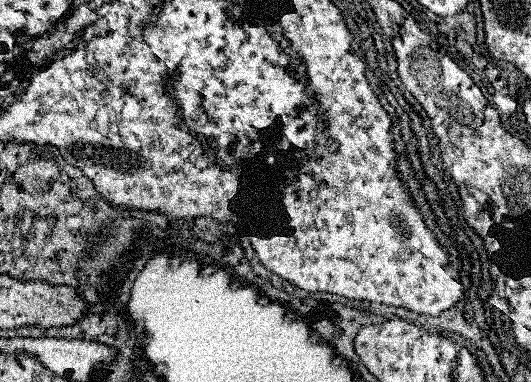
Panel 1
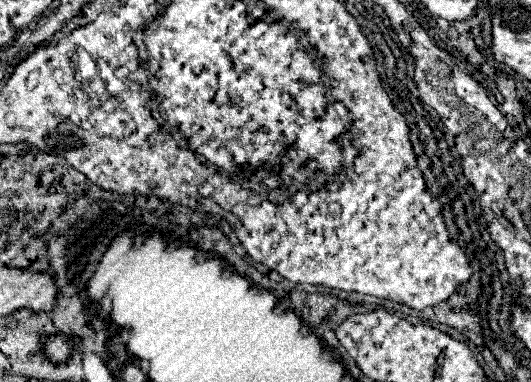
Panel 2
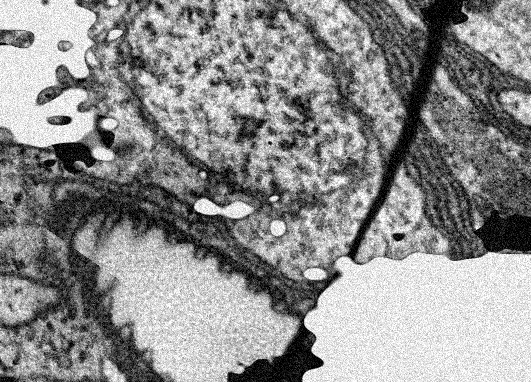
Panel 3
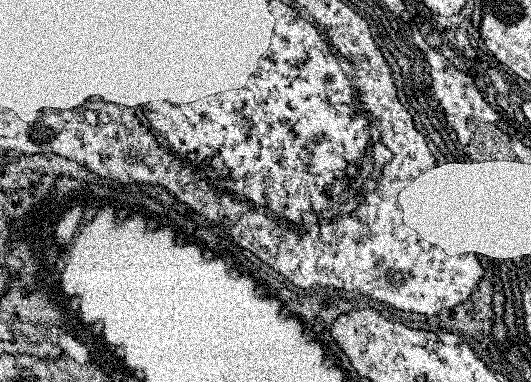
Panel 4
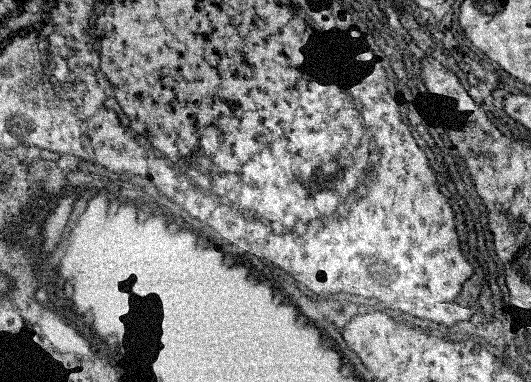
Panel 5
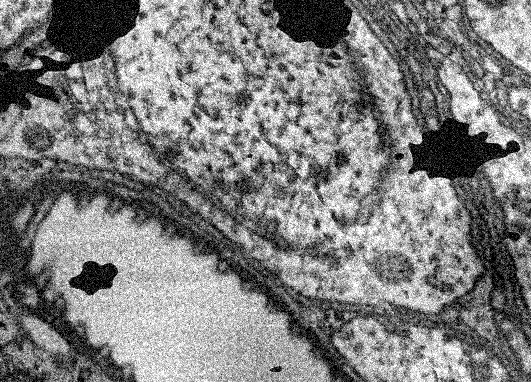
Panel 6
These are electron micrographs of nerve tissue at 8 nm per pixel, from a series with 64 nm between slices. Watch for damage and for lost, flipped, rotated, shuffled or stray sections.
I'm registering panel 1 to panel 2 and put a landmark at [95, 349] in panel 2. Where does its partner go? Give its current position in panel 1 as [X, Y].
[108, 358]

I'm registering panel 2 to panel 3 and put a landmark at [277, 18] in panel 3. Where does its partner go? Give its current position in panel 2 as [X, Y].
[277, 20]

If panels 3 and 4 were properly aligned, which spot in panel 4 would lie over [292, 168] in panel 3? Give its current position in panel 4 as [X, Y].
[291, 170]

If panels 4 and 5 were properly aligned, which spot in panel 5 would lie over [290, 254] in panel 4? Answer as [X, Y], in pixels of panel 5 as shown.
[274, 249]

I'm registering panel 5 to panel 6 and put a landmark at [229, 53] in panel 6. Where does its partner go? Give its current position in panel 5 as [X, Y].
[222, 59]

